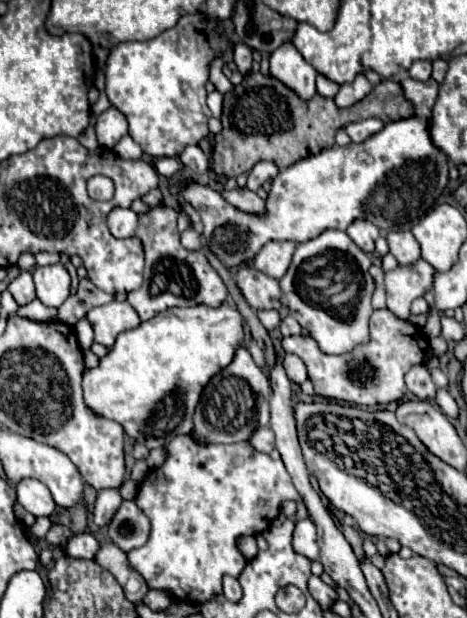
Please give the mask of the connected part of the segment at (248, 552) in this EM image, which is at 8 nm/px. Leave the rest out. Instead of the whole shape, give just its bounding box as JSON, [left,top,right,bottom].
[238,536,258,560]

